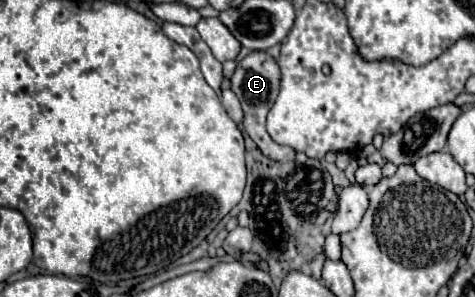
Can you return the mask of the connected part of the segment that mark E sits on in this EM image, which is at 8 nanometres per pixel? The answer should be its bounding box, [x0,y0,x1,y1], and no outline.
[231,51,295,161]

